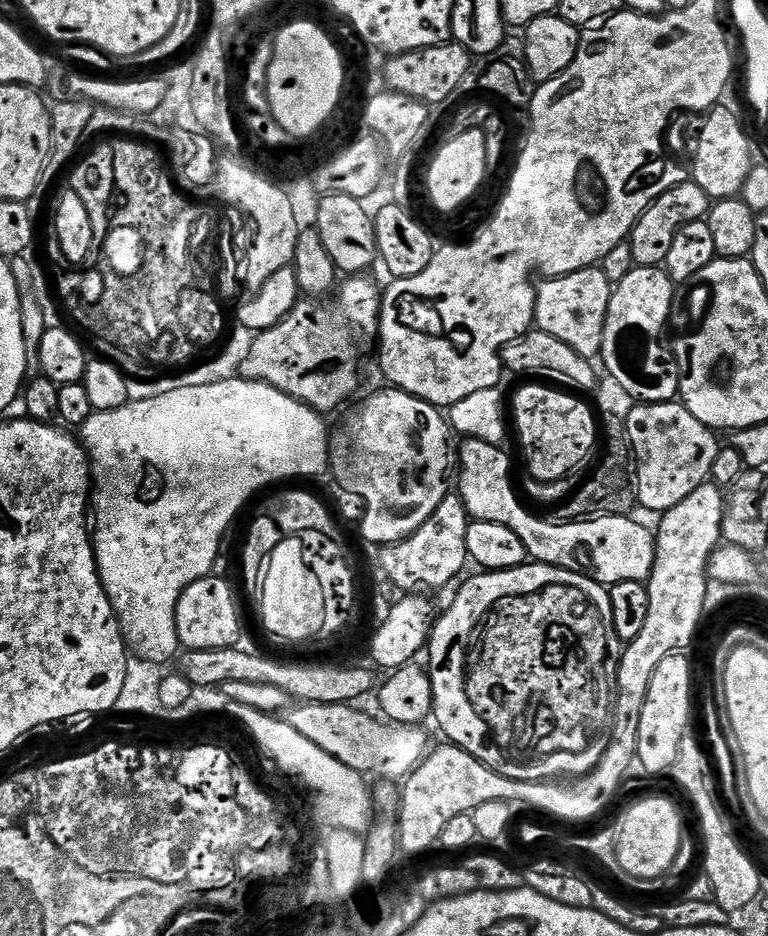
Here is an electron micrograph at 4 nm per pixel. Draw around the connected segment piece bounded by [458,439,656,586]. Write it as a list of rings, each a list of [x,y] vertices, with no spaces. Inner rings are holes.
[[[465,439],[463,443],[458,448],[458,480],[460,476],[458,495],[472,520],[498,522],[502,526],[510,526],[510,530],[514,530],[514,534],[522,538],[529,557],[537,564],[549,564],[571,572],[582,573],[587,573],[588,567],[592,567],[590,569],[592,579],[605,586],[618,582],[642,584],[647,581],[654,566],[654,554],[656,553],[656,537],[651,527],[647,528],[646,525],[632,520],[631,515],[593,516],[587,520],[569,520],[551,524],[550,521],[543,520],[542,517],[535,516],[532,512],[527,512],[520,505],[520,500],[516,497],[515,490],[512,489],[512,480],[508,477],[512,472],[512,460],[503,452],[505,449],[501,445],[469,439]]]

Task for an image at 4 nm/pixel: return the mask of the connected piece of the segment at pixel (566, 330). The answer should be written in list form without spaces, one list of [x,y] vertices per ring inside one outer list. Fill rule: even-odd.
[[[603,267],[583,268],[565,276],[545,279],[543,283],[536,289],[535,327],[546,334],[554,334],[558,342],[566,342],[574,354],[599,357],[614,287],[606,278]]]

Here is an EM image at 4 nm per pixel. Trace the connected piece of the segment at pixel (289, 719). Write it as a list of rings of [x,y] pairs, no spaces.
[[[296,702],[283,713],[282,718],[290,726],[294,726],[294,730],[298,730],[298,734],[310,738],[310,742],[314,742],[314,746],[322,746],[322,750],[326,750],[326,754],[330,754],[334,758],[338,758],[338,762],[350,766],[350,770],[361,774],[373,772],[374,775],[381,776],[384,782],[392,782],[388,780],[403,781],[415,771],[430,751],[428,736],[423,732],[425,730],[423,727],[415,724],[393,724],[383,718],[368,717],[366,714],[359,712],[352,704],[306,704]]]

